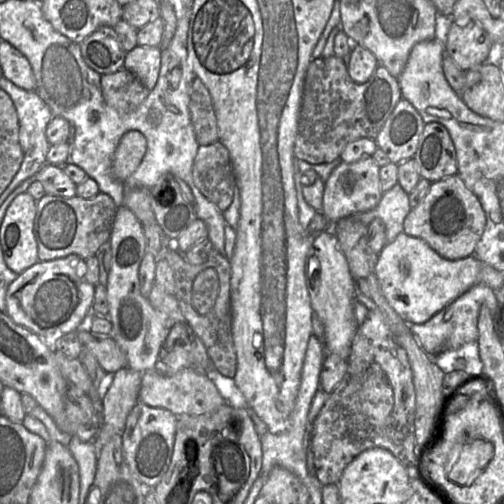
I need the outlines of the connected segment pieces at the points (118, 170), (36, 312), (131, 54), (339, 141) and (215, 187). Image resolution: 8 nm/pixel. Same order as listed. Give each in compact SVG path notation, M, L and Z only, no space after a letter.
M140 131L126 132L114 154L112 165L114 176L121 182L126 182L141 164L146 151L147 140Z
M69 255L47 262L38 261L19 274L6 292L7 315L50 345L58 335L84 327L85 318L92 313L96 289L85 260L78 255Z
M140 46L126 53L124 67L134 73L151 91L157 83L161 67L159 46Z
M333 55L312 59L304 79L298 130L294 143L295 158L311 164L329 163L340 158L347 144L360 138L375 140L383 124L401 99L402 94L397 78L382 65L378 65L367 82L358 84L350 78L342 58Z
M219 140L198 148L193 163L193 180L201 193L221 212L229 208L236 178L229 151Z

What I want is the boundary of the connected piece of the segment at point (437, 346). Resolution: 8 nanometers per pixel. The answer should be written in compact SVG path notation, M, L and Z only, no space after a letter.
M475 284L425 323L410 324L410 329L422 348L431 357L436 357L448 350L458 350L467 344L478 341L478 315L482 305L489 308L493 315L493 323L498 329L499 303L496 291L485 284Z

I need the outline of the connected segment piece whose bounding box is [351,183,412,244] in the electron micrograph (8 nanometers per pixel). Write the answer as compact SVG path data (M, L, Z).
M399 183L384 192L378 205L368 211L351 215L365 225L369 225L375 218L380 218L385 225L386 243L393 242L403 232L404 220L411 211L409 194Z

